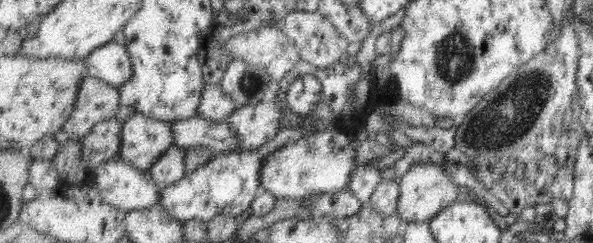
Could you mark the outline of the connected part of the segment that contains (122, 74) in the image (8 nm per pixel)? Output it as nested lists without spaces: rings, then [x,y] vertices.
[[[116,40],[95,48],[84,60],[87,72],[91,76],[97,77],[115,88],[123,86],[133,74],[129,51],[125,45],[119,44]]]

